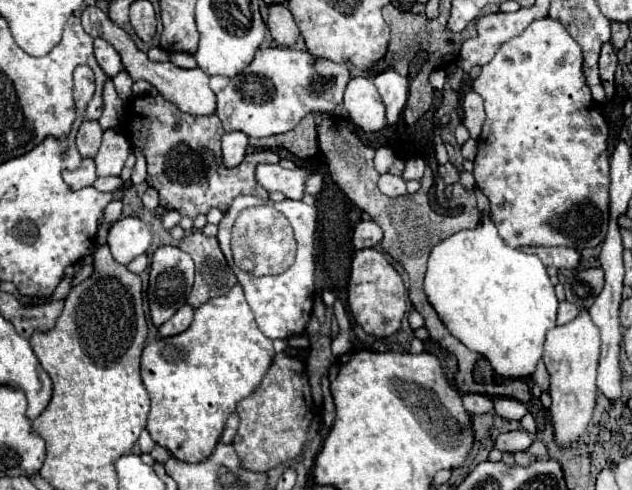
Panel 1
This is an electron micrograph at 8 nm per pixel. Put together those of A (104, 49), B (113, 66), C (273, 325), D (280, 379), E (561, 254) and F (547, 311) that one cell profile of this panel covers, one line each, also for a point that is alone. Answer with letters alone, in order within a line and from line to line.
A B
C
D
E
F

